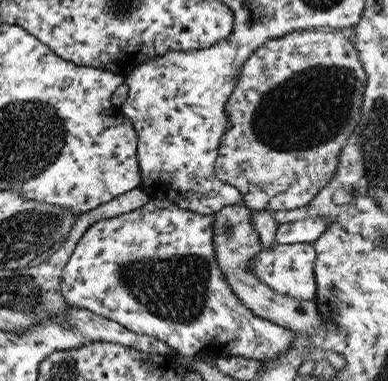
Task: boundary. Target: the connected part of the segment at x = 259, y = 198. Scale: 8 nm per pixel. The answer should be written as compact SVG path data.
M308 29L294 31L280 38L274 38L259 46L242 66L241 75L235 89L226 101L225 113L229 126L221 136L218 154L215 160L216 176L228 185L234 186L241 192L243 198L241 204L251 210L294 210L306 206L316 193L328 184L328 181L337 171L338 161L350 135L354 132L361 115L363 103L363 91L366 88L367 76L359 60L359 51L352 41L349 41L342 33L332 29Z

